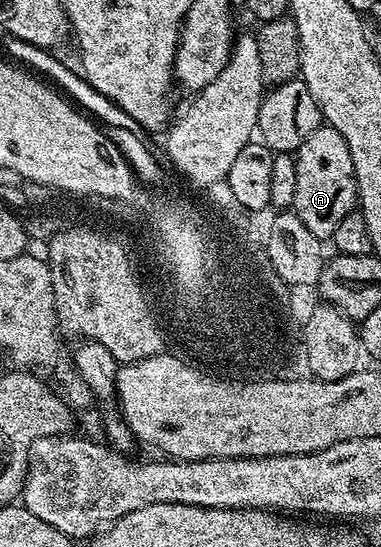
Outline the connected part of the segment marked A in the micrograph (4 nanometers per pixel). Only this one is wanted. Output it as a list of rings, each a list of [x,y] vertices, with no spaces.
[[[324,123],[301,141],[294,158],[292,211],[317,240],[329,240],[344,216],[355,210],[358,201],[348,144],[336,128]]]

